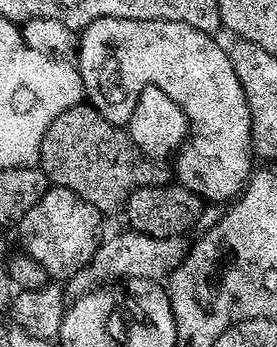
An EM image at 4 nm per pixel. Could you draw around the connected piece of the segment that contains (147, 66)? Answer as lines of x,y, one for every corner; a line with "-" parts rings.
104,17
97,19
88,24
81,32
80,42
77,44
78,52
78,71
82,74
82,90
85,98
90,106
95,107
109,123
126,125
130,119
130,114
136,108
137,98
140,97
141,90
145,86
155,86
162,89
180,107
186,115
189,123
189,134
184,142
177,148
178,160
174,163
174,171
178,174
177,182
183,187
187,187
189,191
195,191
201,195
203,200
218,203
221,199
230,201
235,198
245,188
248,180
252,175
252,166
250,167
250,159
252,160
252,148
250,145
250,110
248,103
244,97
244,91
240,85
240,81
236,77
236,71
232,69
232,61
230,60
230,52
224,46
214,40
215,36
209,31
201,31
192,25
184,25
176,21
160,21
159,19
121,19
120,17

